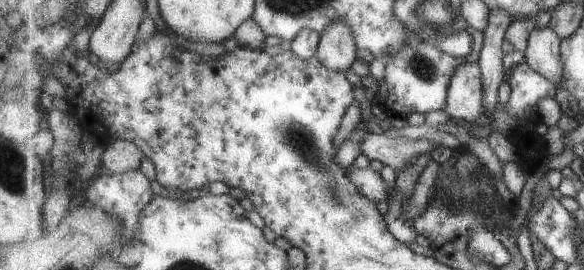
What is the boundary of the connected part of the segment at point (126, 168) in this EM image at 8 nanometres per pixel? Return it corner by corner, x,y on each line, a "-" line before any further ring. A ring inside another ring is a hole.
117,139
103,153
103,163
114,173
138,171
148,158
145,151
132,140

